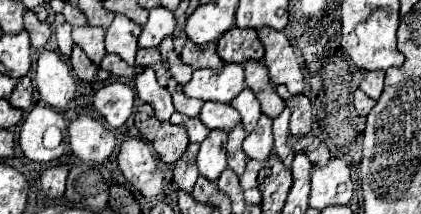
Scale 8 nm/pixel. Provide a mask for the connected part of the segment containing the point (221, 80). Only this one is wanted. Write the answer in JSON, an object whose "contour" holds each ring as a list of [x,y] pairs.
{"contour":[[[223,63],[221,69],[195,69],[183,93],[201,101],[229,103],[245,89],[245,69],[241,63]]]}

